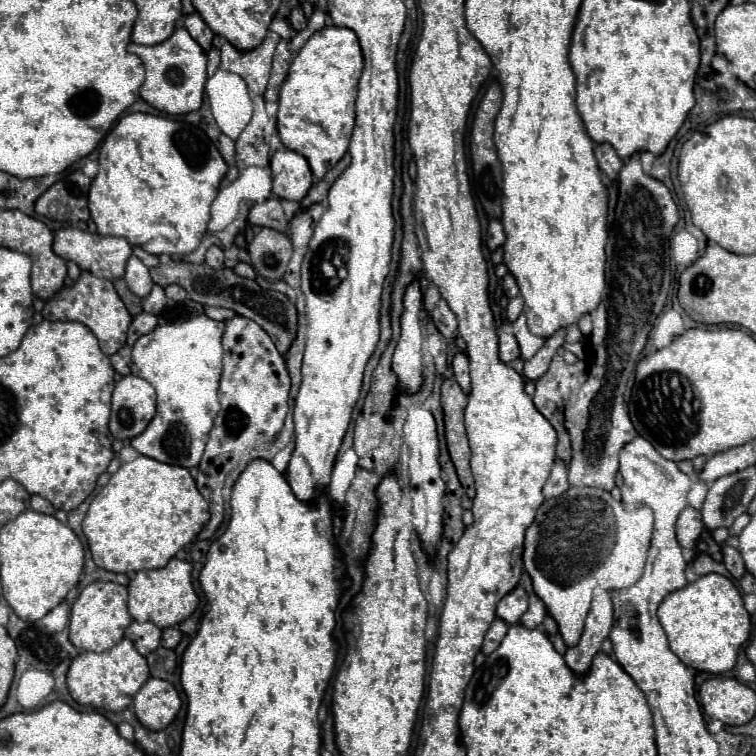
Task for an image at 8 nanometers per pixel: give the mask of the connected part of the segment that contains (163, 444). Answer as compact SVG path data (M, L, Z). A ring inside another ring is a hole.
M197 315L159 325L133 345L131 373L147 379L157 391L157 415L141 435L131 439L131 447L141 455L187 469L201 463L213 419L219 413L217 389L225 355L221 347L223 329L221 321Z

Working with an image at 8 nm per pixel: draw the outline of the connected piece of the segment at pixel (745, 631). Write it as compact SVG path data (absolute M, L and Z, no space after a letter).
M707 573L695 583L685 585L669 593L659 609L657 617L669 637L671 651L697 671L723 673L735 667L739 647L751 635L751 619L743 605L743 597L735 583L717 573Z

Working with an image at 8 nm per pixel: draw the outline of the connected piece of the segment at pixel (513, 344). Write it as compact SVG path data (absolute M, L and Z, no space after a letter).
M507 331L499 333L499 357L501 357L503 363L509 363L509 361L519 357L517 339L511 333L507 333Z

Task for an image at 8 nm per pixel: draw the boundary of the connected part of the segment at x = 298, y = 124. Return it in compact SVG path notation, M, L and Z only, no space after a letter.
M323 27L315 31L295 55L289 77L281 85L277 133L283 145L301 153L319 179L345 155L355 127L357 83L363 71L363 53L357 35L345 27Z

